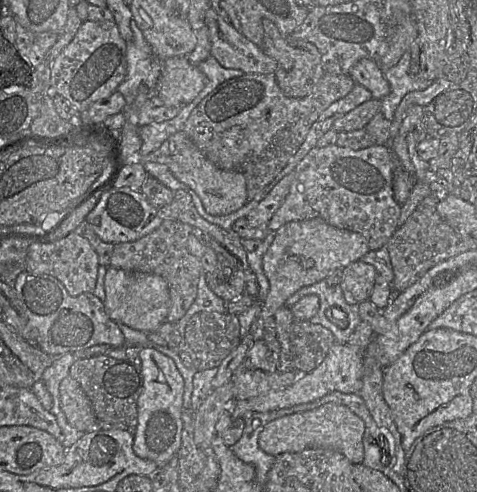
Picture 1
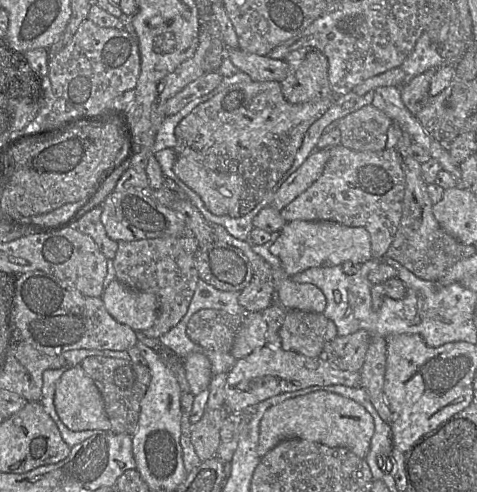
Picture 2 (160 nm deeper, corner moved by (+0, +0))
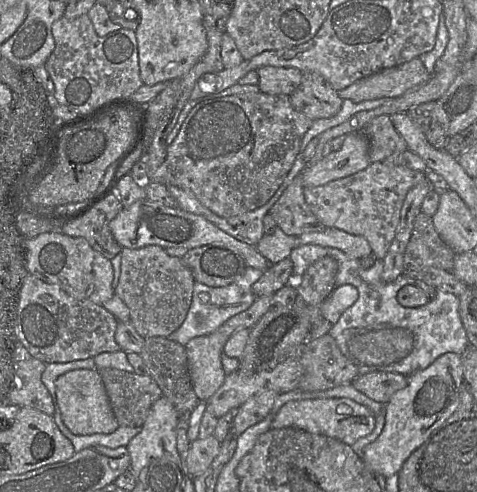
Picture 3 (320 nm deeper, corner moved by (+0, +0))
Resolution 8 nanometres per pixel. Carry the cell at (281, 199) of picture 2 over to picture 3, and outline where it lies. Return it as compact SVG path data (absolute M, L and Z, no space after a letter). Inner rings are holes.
M361 131L345 136L342 147L323 156L301 172L304 187L316 187L344 178L365 169L370 164L369 140Z

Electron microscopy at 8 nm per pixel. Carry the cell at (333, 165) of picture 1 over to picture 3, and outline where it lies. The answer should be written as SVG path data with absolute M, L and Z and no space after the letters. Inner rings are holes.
M371 162L365 169L350 176L321 186L304 187L303 194L309 209L325 227L364 237L372 254L382 260L395 236L406 194L426 180L425 172L414 171L397 163Z

